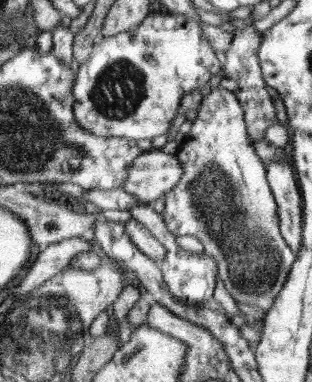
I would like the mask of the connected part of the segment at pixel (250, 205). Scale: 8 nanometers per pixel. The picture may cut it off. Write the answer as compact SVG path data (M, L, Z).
M221 86L205 90L201 106L198 108L197 118L193 121L188 138L183 140L182 144L179 145L177 158L181 160L181 166L184 167L185 172L181 180L164 194L165 208L163 208L163 213L160 215L163 218L162 221L165 223L165 226L167 226L167 230L176 237L195 236L195 238L198 238L204 246L204 252L209 254L210 258L214 259L218 269L218 276L223 280L225 288L229 291L231 296L233 296L237 302L257 306L267 314L267 311L273 306L273 301L276 300L277 294L279 294L279 291L283 288L283 283L285 283L285 279L287 279L287 275L289 275L289 270L296 260L296 256L293 254L293 251L291 251L291 247L287 245L287 241L285 241L283 235L281 235L277 203L267 180L265 162L259 158L259 155L252 147L252 142L249 140L247 126L244 120L243 107L241 107L241 103L239 103L239 99L235 96L235 93Z

